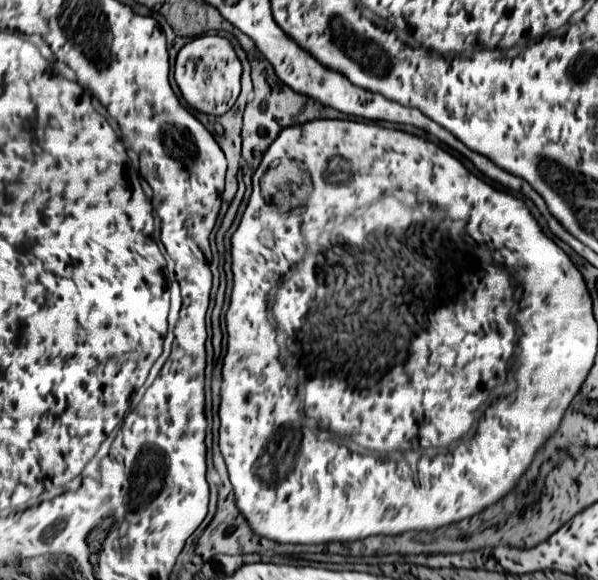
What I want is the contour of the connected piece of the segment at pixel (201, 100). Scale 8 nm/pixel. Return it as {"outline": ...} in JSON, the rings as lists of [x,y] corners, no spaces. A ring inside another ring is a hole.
{"outline":[[[220,35],[196,37],[190,43],[186,43],[176,57],[174,79],[180,87],[182,97],[186,99],[188,105],[206,115],[224,115],[226,111],[232,109],[240,93],[240,75],[242,75],[240,59],[236,57],[228,39]]]}

